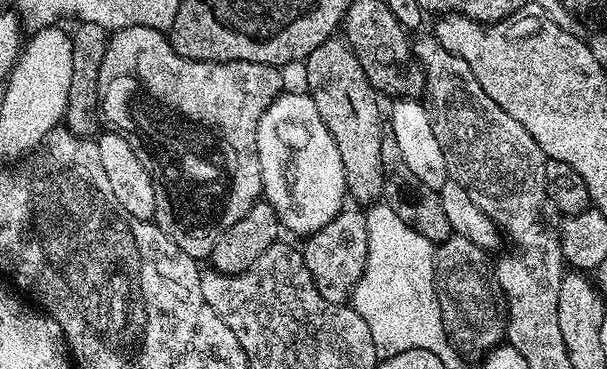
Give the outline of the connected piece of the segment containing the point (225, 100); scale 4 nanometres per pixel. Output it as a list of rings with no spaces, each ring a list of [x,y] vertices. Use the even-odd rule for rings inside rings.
[[[163,26],[126,27],[115,30],[109,36],[106,55],[102,59],[100,68],[100,79],[104,84],[102,117],[108,125],[116,121],[111,128],[119,134],[123,129],[128,129],[128,134],[123,137],[132,137],[132,141],[136,141],[136,149],[140,149],[140,153],[144,153],[144,157],[148,157],[148,165],[152,165],[152,169],[156,169],[156,177],[164,177],[164,197],[168,197],[168,209],[172,209],[172,229],[168,229],[166,235],[172,233],[172,237],[176,237],[176,241],[180,241],[180,237],[188,237],[188,241],[180,241],[180,248],[182,251],[186,251],[186,255],[191,255],[192,249],[196,249],[196,245],[200,245],[200,241],[196,241],[196,233],[200,233],[200,225],[204,225],[204,221],[200,221],[200,213],[204,213],[204,217],[208,217],[208,225],[220,225],[220,229],[216,229],[216,233],[221,235],[222,231],[226,231],[228,227],[237,223],[238,219],[242,219],[261,196],[264,184],[262,183],[262,167],[256,154],[256,128],[260,122],[260,116],[264,114],[264,108],[275,97],[280,96],[284,89],[284,83],[280,77],[280,69],[274,65],[250,62],[207,62],[204,65],[193,65],[191,62],[180,60],[180,56],[175,54],[173,48],[170,47],[168,39],[169,34]],[[168,125],[172,125],[172,145],[168,145]],[[192,157],[196,157],[196,161],[200,161],[200,173],[196,173],[196,177],[172,177],[172,169],[176,169],[176,165],[184,165],[184,161],[188,161],[188,165],[192,165]],[[216,173],[224,173],[224,177],[240,177],[240,209],[236,209],[236,217],[232,217],[232,221],[228,221],[228,217],[224,217],[224,209],[228,209],[228,205],[220,205],[220,193],[224,193],[224,189],[220,189],[220,185],[224,185],[224,177],[216,177]]]

